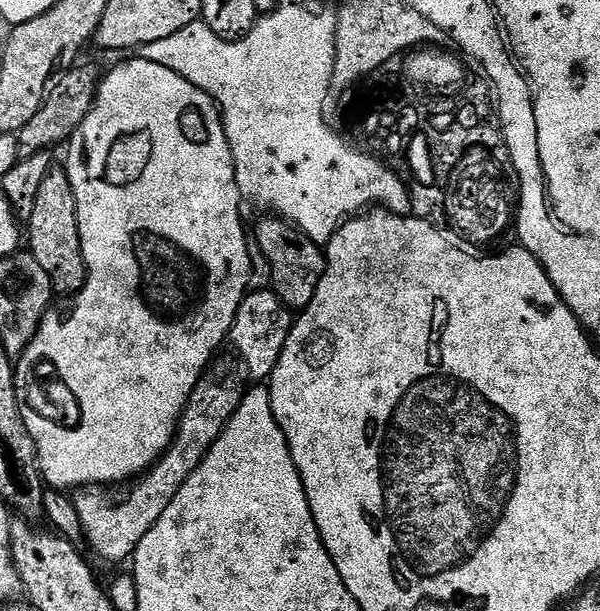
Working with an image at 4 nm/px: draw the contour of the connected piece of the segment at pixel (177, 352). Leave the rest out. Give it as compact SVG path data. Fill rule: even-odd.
M139 57L132 58L129 63L118 64L109 75L101 78L90 113L82 121L80 128L72 134L66 147L66 170L74 189L74 201L78 209L78 233L82 237L82 257L88 266L88 276L83 289L74 298L61 298L51 308L50 317L40 322L40 327L32 338L32 347L38 349L38 353L47 353L50 359L55 360L68 383L72 383L72 391L80 395L80 403L84 403L84 427L80 427L80 431L75 433L66 433L44 420L34 417L26 420L26 429L30 429L30 437L34 437L40 474L49 488L80 489L85 485L120 485L123 484L123 479L132 481L147 471L171 445L176 423L184 412L190 393L194 393L194 389L209 370L217 354L215 351L223 343L225 346L229 342L238 309L250 290L250 235L249 232L248 235L244 232L244 219L240 216L242 200L234 173L234 157L226 141L224 120L220 117L219 107L205 91L190 85L190 81L174 73L174 69L166 69L166 65L154 65L154 61Z

